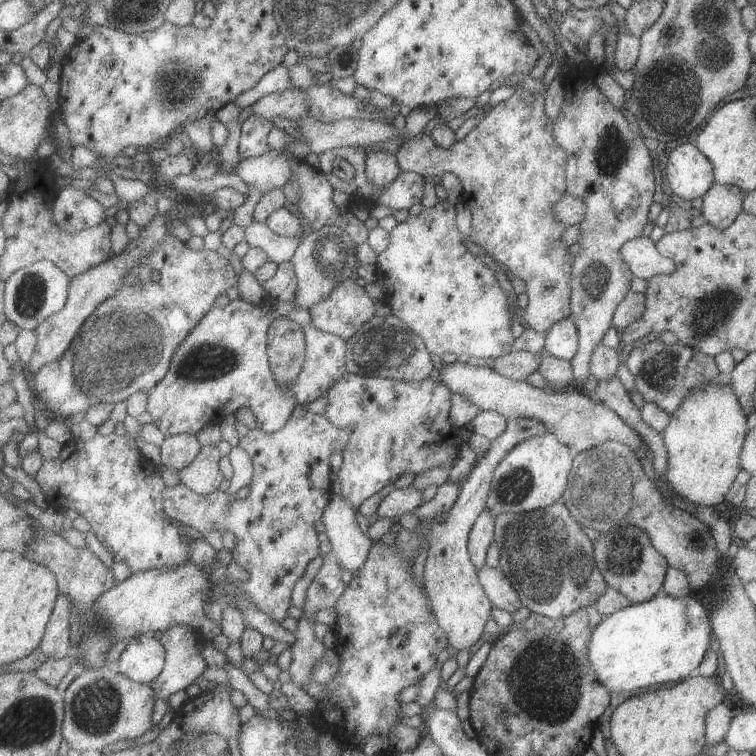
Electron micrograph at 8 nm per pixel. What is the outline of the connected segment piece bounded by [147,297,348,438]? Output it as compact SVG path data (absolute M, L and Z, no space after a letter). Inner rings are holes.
M240 297L225 306L216 304L175 351L165 378L149 394L147 411L152 414L153 423L165 438L181 433L197 435L207 424L221 423L226 416L235 414L243 406L253 412L257 427L272 433L282 429L288 423L297 405L309 404L321 396L326 396L330 388L343 378L343 375L348 372L347 351L346 339L315 328L312 311L300 307L295 301L272 299L266 303L255 304ZM279 317L298 322L303 327L308 344L303 370L292 387L281 387L276 381L268 355L270 328Z

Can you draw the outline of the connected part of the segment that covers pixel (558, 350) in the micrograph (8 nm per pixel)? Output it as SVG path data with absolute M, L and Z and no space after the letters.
M570 318L561 319L544 334L545 352L558 359L570 361L578 347L578 332Z

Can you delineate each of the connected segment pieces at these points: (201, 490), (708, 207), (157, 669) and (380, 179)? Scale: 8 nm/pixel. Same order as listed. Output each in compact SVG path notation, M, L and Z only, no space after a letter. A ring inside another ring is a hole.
M205 445L193 464L179 472L181 482L200 495L219 491L225 480L219 470L219 460L223 455L217 446Z
M714 183L702 196L700 214L715 228L726 229L742 211L744 195L737 187Z
M141 635L129 640L121 652L119 672L141 684L157 678L166 665L166 648L151 635Z
M371 149L367 153L367 158L365 166L368 177L380 190L395 182L403 171L398 156L393 152Z

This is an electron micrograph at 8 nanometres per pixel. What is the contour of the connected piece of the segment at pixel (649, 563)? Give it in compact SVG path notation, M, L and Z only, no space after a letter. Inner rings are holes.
M632 524L625 528L613 528L592 541L593 560L597 570L609 587L613 587L633 603L651 600L661 592L667 561L651 544L648 534Z

